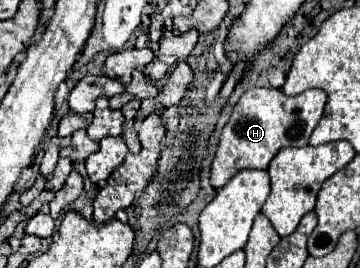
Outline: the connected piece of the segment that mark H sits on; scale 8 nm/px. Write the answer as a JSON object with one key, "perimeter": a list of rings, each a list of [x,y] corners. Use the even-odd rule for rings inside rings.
{"perimeter":[[[273,87],[247,89],[233,107],[229,123],[221,131],[219,149],[211,165],[211,185],[215,189],[223,187],[241,169],[267,169],[269,161],[283,147],[307,145],[311,131],[323,115],[325,101],[327,95],[321,89],[307,89],[295,97],[287,97],[281,89]]]}

